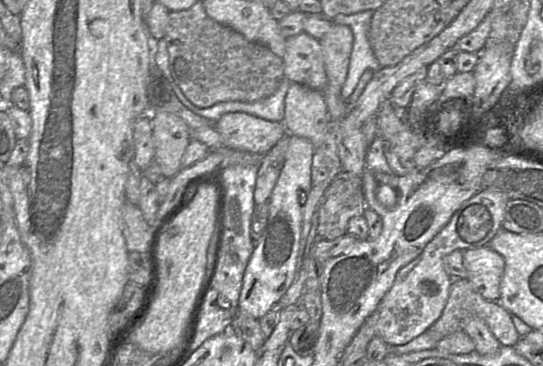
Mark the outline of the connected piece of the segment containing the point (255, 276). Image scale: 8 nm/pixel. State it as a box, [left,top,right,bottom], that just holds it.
[239,136,313,320]

